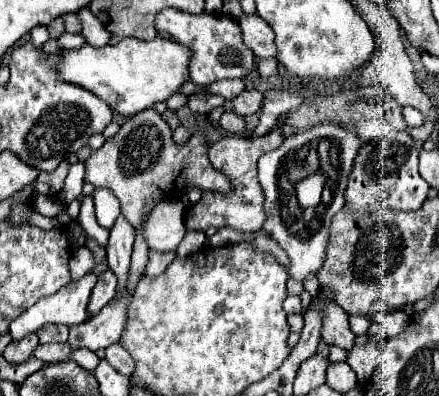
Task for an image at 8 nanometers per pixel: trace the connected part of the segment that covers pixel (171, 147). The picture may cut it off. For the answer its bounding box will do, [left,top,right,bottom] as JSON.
[85,110,231,228]

